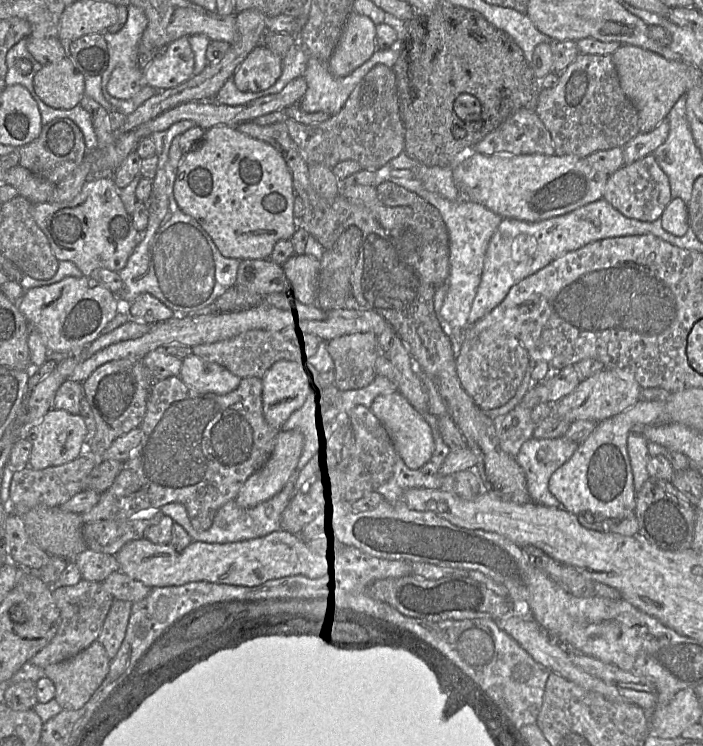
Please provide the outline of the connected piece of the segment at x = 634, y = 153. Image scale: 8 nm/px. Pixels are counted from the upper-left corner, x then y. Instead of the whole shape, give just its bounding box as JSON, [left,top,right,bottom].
[622,120,669,165]

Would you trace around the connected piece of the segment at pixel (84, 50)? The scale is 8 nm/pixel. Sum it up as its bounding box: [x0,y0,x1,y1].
[70,33,109,77]

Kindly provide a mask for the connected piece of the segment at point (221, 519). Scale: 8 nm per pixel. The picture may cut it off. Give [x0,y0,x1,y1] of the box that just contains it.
[160,468,302,543]

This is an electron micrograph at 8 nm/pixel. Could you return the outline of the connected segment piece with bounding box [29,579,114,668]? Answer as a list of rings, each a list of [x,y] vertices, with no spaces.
[[[84,579],[74,585],[53,587],[52,596],[60,610],[60,624],[57,633],[29,660],[41,668],[72,658],[97,640],[105,617],[114,601],[112,594],[105,589],[102,582]]]

